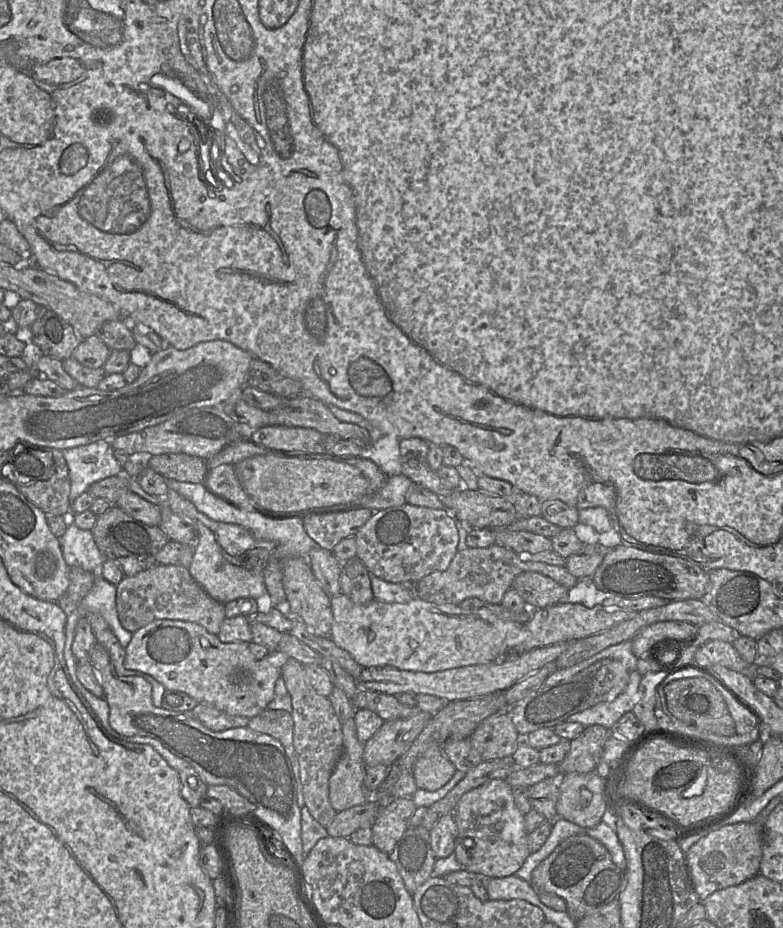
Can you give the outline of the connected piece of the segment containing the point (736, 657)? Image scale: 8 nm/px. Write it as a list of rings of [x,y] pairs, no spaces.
[[[711,640],[700,645],[695,652],[693,663],[707,670],[719,664],[733,671],[746,674],[747,664],[731,643],[722,640]]]

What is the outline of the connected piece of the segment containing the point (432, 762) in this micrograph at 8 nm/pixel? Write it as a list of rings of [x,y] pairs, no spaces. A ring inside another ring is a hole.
[[[431,748],[418,758],[411,772],[418,789],[436,791],[449,782],[456,768],[442,748]]]

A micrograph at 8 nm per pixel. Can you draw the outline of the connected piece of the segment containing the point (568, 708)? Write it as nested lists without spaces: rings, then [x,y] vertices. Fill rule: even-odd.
[[[605,658],[597,661],[573,677],[555,685],[542,685],[535,692],[507,706],[517,732],[526,736],[540,728],[553,728],[565,722],[573,714],[582,712],[601,702],[614,700],[623,693],[629,682],[629,671],[616,659]]]

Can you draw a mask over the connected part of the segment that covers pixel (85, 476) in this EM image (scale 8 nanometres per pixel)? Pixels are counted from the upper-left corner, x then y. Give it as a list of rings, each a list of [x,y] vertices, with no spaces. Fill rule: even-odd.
[[[107,440],[61,451],[69,470],[70,504],[87,491],[91,484],[122,474],[129,458],[125,452],[114,450],[111,442]]]

